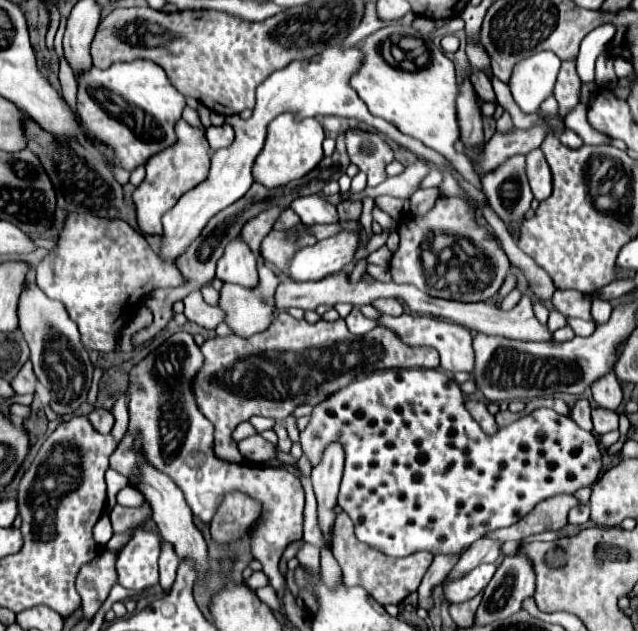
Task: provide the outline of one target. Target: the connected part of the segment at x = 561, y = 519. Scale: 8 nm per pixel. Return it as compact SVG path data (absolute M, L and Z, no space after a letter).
M573 495L551 497L551 499L535 505L535 509L531 513L527 513L527 517L519 519L515 525L491 531L485 537L495 539L495 541L511 541L511 539L519 541L533 533L557 531L567 525L567 513L575 505L579 505L579 501Z

